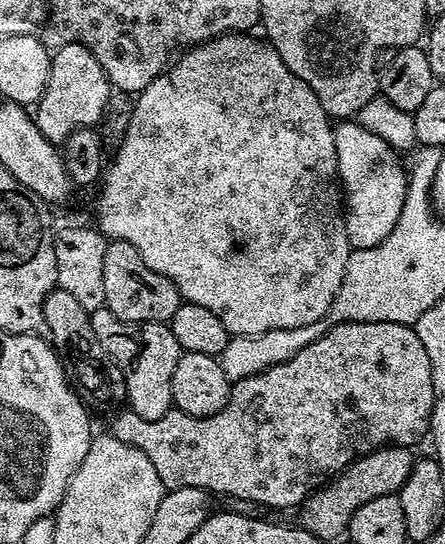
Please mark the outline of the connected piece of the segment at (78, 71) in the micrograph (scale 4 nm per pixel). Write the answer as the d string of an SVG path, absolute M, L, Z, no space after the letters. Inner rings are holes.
M59 45L53 50L48 71L48 83L32 116L36 127L53 145L61 146L78 129L97 126L106 104L110 101L112 86L106 78L104 67L92 51L83 45Z

